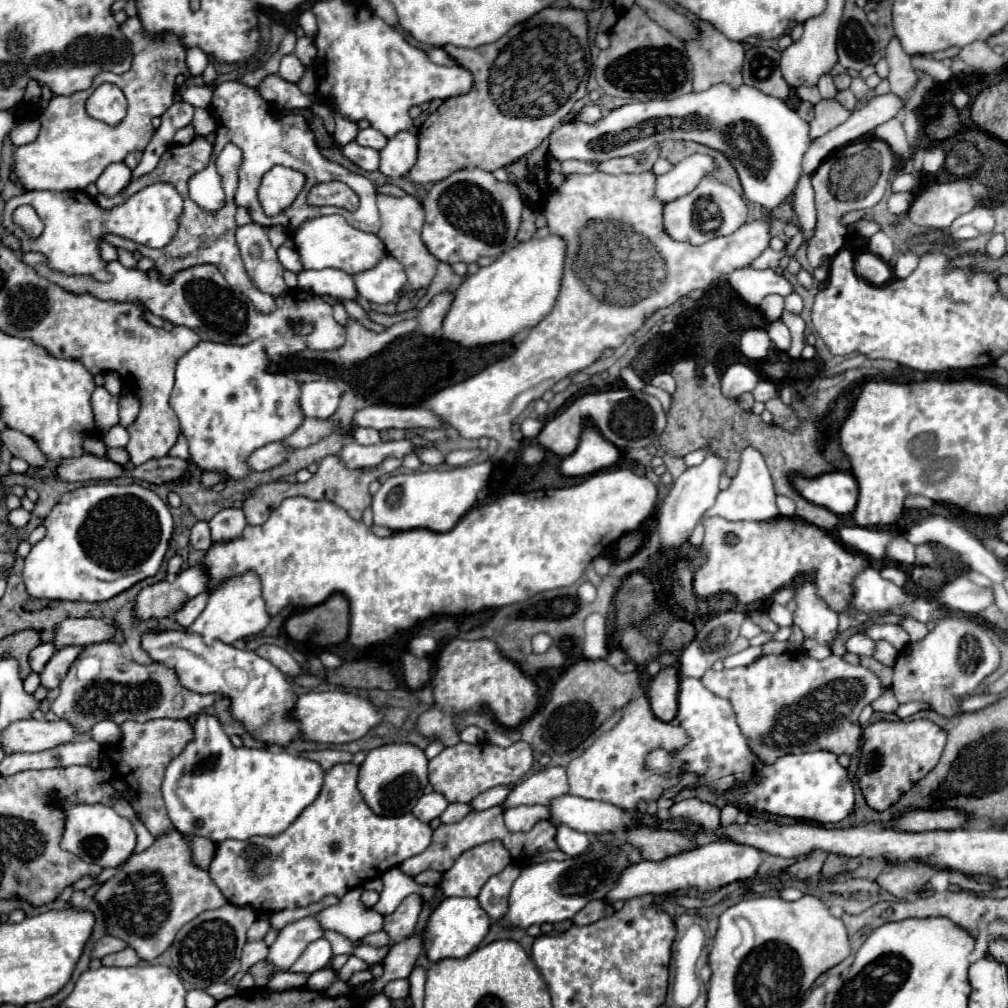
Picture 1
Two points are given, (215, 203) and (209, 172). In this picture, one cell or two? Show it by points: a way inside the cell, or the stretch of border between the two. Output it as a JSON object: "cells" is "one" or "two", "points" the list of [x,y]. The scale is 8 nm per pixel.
{"cells":"one","points":[[209,189]]}

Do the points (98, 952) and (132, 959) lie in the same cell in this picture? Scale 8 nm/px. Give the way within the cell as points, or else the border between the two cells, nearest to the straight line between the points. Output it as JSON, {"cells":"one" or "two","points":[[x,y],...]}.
{"cells":"two","points":[[102,959],[108,956],[108,954],[121,952],[122,950],[125,950],[127,947]]}

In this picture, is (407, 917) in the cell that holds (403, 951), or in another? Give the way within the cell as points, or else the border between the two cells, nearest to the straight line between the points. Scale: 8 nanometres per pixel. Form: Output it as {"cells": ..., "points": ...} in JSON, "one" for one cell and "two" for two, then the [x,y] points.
{"cells":"two","points":[[391,945],[403,942],[414,934],[425,903]]}

